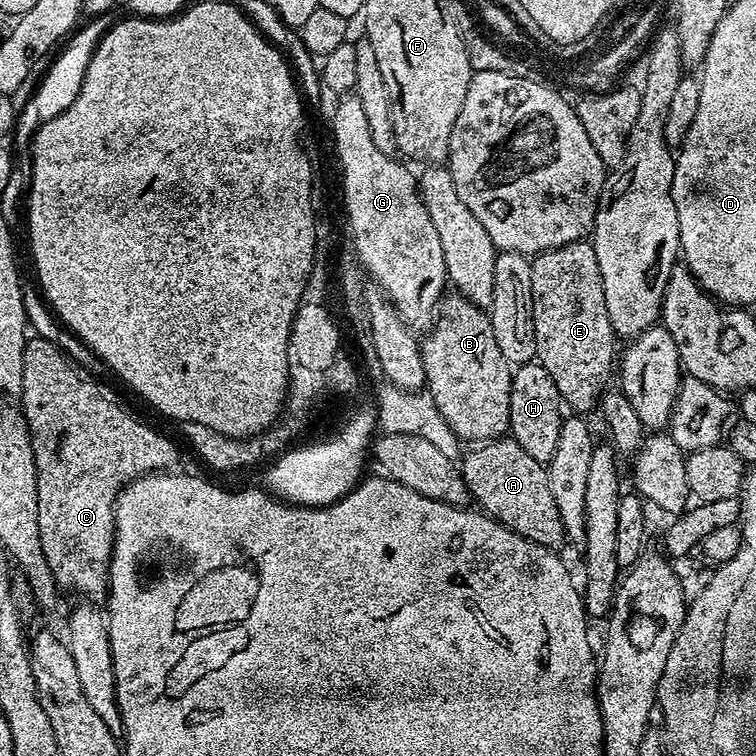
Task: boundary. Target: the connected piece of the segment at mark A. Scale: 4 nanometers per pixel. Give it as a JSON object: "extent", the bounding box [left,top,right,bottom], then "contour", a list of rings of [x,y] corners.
{"extent":[458,434,566,550],"contour":[[[508,434],[469,448],[472,449],[463,453],[458,467],[471,499],[477,500],[481,504],[477,505],[493,520],[522,534],[522,538],[530,538],[553,550],[559,549],[566,537],[558,514],[558,502],[554,502],[554,494],[550,491],[547,467],[530,458],[530,454],[526,454],[526,450]]]}

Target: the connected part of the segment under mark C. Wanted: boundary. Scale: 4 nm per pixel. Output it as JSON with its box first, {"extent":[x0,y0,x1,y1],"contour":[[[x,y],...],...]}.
{"extent":[19,339,176,602],"contour":[[[29,339],[24,351],[24,377],[19,399],[24,400],[22,411],[28,422],[28,431],[32,433],[32,449],[36,455],[36,481],[38,482],[38,534],[42,538],[42,554],[46,554],[46,566],[50,566],[50,574],[56,579],[57,589],[68,592],[81,592],[81,597],[92,602],[105,599],[108,591],[108,563],[112,561],[112,540],[116,536],[116,498],[125,484],[152,473],[160,474],[172,470],[176,464],[176,448],[168,436],[163,436],[156,428],[143,424],[126,405],[120,404],[120,396],[112,388],[99,384],[95,375],[82,369],[56,344],[49,341]]]}

